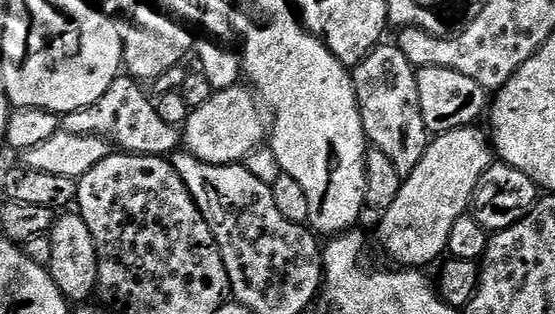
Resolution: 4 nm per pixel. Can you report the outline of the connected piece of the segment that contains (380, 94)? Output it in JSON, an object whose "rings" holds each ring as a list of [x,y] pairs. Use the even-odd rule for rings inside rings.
{"rings":[[[396,44],[386,45],[375,46],[360,65],[353,67],[352,75],[367,143],[384,152],[405,176],[420,164],[426,151],[428,131],[420,112],[420,92],[416,92],[416,68],[408,64],[404,52],[400,52]]]}

